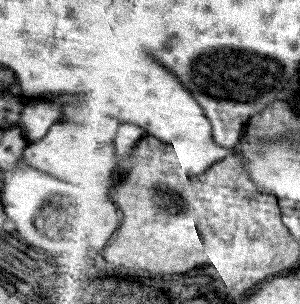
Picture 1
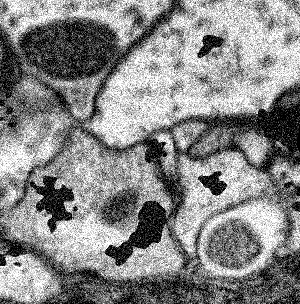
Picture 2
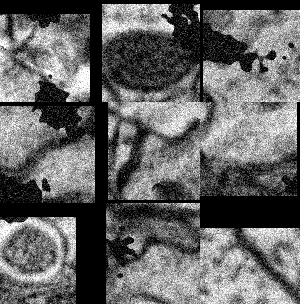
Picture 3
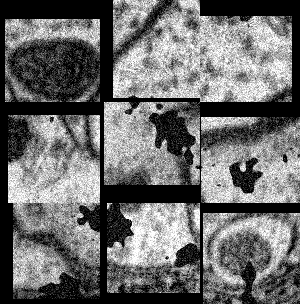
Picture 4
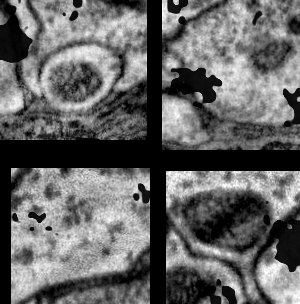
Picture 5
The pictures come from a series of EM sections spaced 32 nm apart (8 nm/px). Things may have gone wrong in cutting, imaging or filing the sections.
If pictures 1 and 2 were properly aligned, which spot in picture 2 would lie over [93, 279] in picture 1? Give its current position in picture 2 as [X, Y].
[196, 286]

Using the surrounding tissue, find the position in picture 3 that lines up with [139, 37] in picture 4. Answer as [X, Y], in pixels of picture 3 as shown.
[274, 274]

